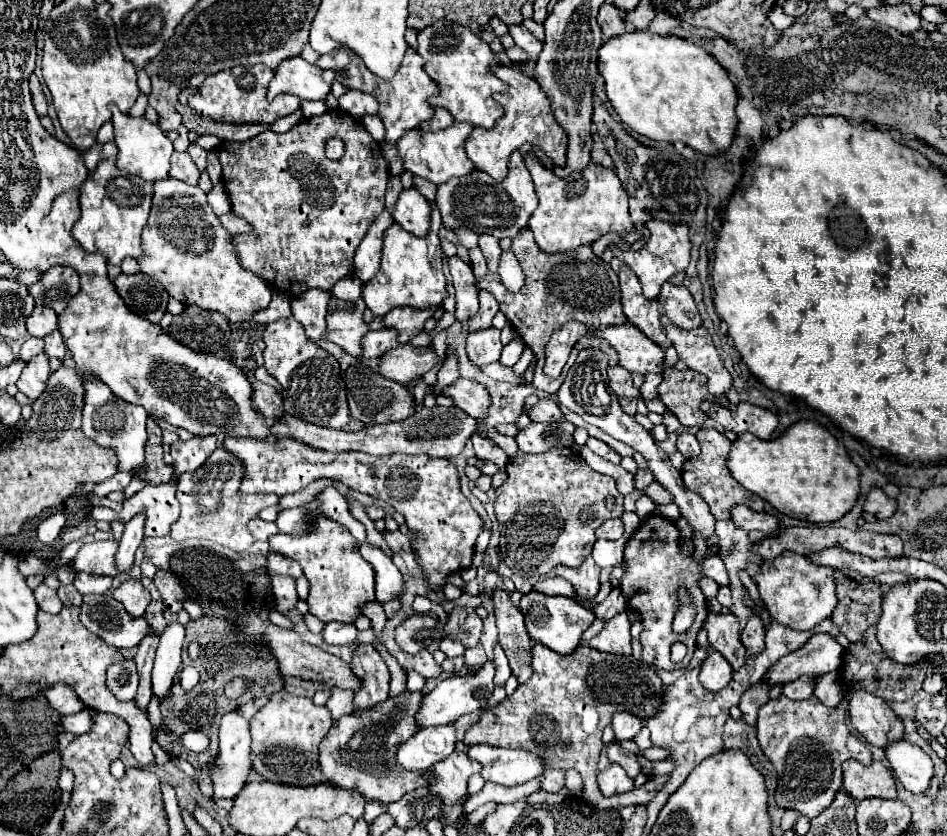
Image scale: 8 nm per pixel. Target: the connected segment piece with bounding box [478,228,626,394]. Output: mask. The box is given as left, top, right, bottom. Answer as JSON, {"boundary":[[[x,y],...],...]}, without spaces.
{"boundary":[[[528,228],[520,230],[520,234],[512,240],[512,252],[518,258],[520,266],[524,268],[524,286],[518,292],[506,290],[502,286],[502,280],[498,276],[498,266],[503,250],[500,241],[494,236],[482,234],[479,237],[478,245],[483,252],[487,262],[487,274],[478,280],[478,288],[488,290],[494,294],[494,298],[500,304],[500,312],[508,318],[510,326],[520,334],[524,344],[530,346],[534,352],[538,364],[534,370],[534,386],[544,392],[556,392],[560,384],[564,382],[568,368],[574,364],[578,352],[584,348],[602,350],[608,356],[608,364],[618,364],[618,354],[614,348],[610,348],[606,342],[596,337],[582,337],[574,346],[570,360],[566,362],[560,378],[548,378],[542,372],[544,366],[544,348],[550,340],[550,334],[564,326],[568,320],[584,320],[584,324],[596,324],[596,326],[612,326],[612,324],[624,324],[626,316],[622,312],[620,304],[620,288],[618,288],[618,276],[610,268],[608,262],[598,258],[590,246],[580,246],[578,250],[570,250],[566,254],[546,254],[538,248],[532,232]]]}

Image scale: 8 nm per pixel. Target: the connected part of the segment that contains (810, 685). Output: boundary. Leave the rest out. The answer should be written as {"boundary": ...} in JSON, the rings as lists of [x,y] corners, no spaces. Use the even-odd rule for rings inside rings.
{"boundary":[[[808,680],[808,682],[790,682],[790,684],[784,684],[782,688],[782,694],[790,700],[806,700],[810,698],[814,692],[814,680]]]}

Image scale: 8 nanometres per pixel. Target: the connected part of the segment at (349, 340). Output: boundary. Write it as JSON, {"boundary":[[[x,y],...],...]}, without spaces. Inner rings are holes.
{"boundary":[[[358,300],[354,310],[336,310],[326,316],[326,340],[338,344],[348,354],[356,358],[362,352],[360,340],[368,332],[368,324],[362,320],[364,302]]]}

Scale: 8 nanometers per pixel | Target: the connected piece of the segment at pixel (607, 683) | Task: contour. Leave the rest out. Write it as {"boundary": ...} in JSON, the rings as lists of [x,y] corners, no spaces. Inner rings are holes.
{"boundary":[[[536,642],[532,646],[532,670],[534,672],[526,684],[518,686],[516,692],[502,700],[492,712],[480,716],[480,722],[466,732],[464,744],[530,750],[546,758],[546,770],[578,770],[584,782],[584,800],[592,808],[606,810],[614,806],[630,806],[632,798],[628,792],[602,798],[598,788],[598,758],[604,748],[602,730],[610,724],[612,714],[620,710],[648,720],[662,702],[662,680],[642,660],[596,652],[586,644],[580,644],[570,656],[562,656]]]}

